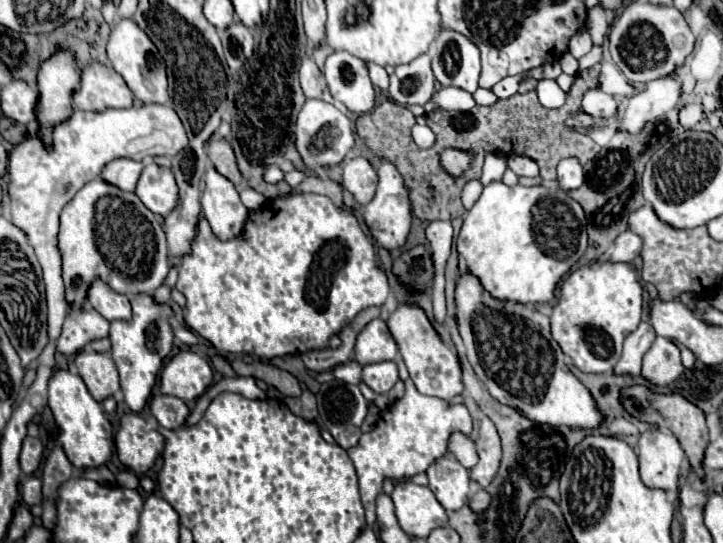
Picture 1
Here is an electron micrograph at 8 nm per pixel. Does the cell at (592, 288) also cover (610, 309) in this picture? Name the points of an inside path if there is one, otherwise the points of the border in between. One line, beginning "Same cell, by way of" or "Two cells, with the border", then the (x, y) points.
Same cell, by way of (600, 297)

